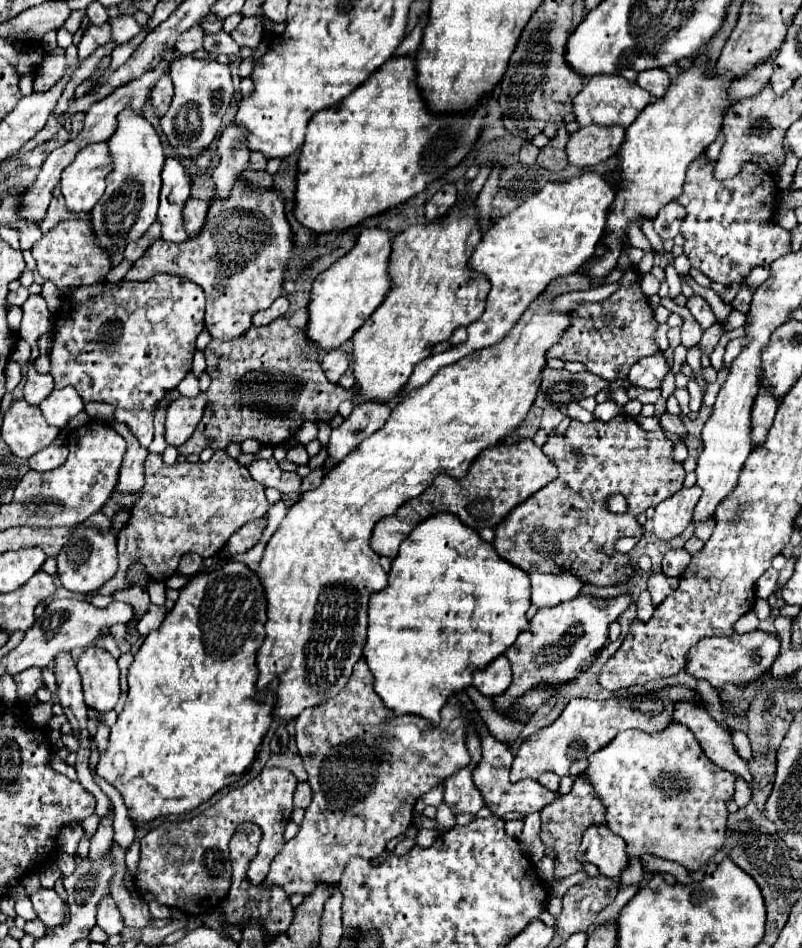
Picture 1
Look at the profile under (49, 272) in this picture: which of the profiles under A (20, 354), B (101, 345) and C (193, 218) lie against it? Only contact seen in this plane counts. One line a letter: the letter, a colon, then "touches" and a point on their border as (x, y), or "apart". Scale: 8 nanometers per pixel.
A: apart
B: touches (85, 282)
C: apart

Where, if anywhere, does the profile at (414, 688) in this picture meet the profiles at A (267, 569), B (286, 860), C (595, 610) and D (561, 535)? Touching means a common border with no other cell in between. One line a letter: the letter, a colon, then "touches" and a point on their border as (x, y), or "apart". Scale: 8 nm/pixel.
A: touches (367, 613)
B: touches (393, 709)
C: touches (518, 636)
D: touches (508, 561)

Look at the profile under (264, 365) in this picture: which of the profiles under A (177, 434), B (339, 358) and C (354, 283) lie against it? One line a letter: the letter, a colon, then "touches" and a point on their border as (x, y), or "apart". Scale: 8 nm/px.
A: touches (199, 421)
B: touches (326, 374)
C: touches (309, 341)

